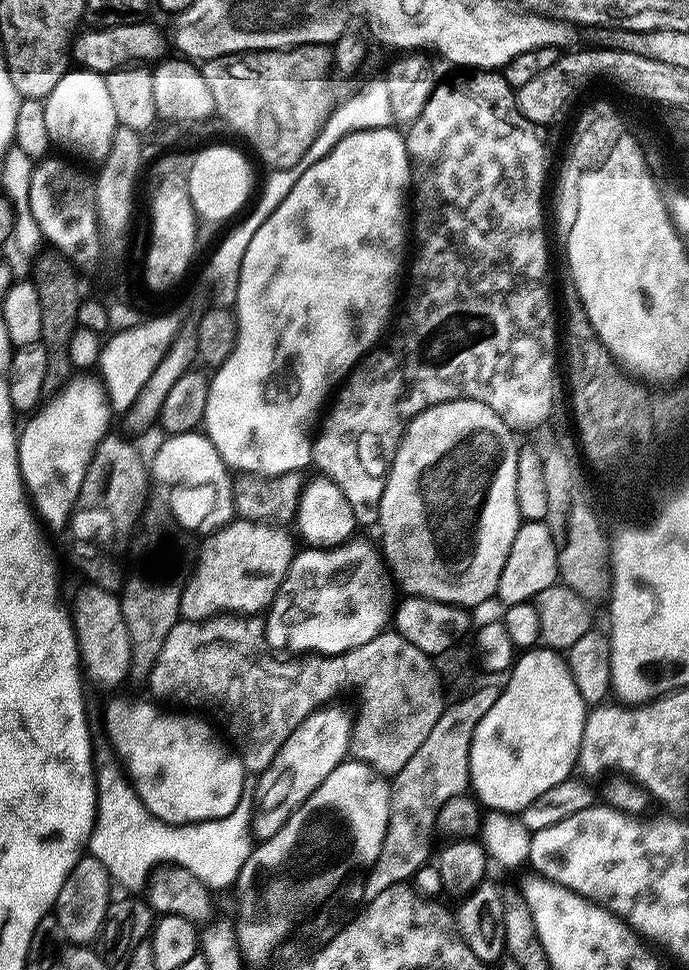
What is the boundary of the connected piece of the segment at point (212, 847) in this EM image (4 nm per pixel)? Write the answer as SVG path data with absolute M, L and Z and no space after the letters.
M113 764L95 765L96 821L86 845L90 855L106 866L113 881L128 891L125 893L136 894L140 887L141 891L149 883L154 870L164 865L175 865L194 874L213 890L231 889L254 847L253 793L246 790L238 798L238 806L217 820L202 820L199 824L179 826L165 824L148 811L135 788L122 777L121 769Z

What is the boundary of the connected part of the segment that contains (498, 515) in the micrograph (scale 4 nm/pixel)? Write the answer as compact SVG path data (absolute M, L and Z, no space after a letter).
M473 400L435 404L408 423L384 481L378 521L378 528L384 531L387 567L407 595L459 604L469 610L496 596L502 566L506 566L514 534L522 523L516 493L520 448L512 436L513 429L490 406Z

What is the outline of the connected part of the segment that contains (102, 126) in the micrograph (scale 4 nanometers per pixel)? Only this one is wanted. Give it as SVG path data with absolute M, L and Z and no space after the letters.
M70 70L59 79L51 94L44 99L45 123L53 145L81 154L88 160L102 162L108 156L113 133L119 127L105 78L101 73Z

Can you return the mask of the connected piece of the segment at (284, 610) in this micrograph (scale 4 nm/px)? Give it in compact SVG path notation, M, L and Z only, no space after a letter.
M353 538L337 548L308 546L305 552L293 555L286 578L266 612L268 625L263 639L269 649L285 648L288 654L341 656L385 631L380 579L386 570L381 553L360 539Z

